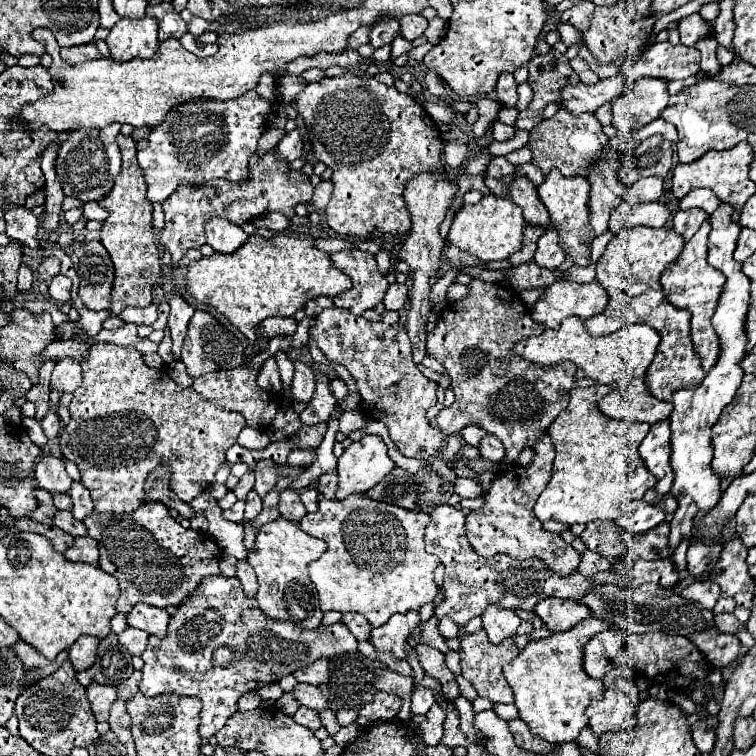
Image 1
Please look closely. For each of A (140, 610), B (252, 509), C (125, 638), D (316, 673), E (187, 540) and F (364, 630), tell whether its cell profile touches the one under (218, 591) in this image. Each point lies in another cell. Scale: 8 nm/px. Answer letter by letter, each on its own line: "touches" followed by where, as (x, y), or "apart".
A: touches (165, 633)
B: apart
C: touches (146, 646)
D: touches (310, 664)
E: touches (197, 586)
F: touches (350, 631)

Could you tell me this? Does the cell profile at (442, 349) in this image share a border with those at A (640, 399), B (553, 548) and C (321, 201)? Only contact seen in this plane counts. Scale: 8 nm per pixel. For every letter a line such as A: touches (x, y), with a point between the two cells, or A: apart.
A: touches (536, 362)
B: touches (537, 438)
C: apart

